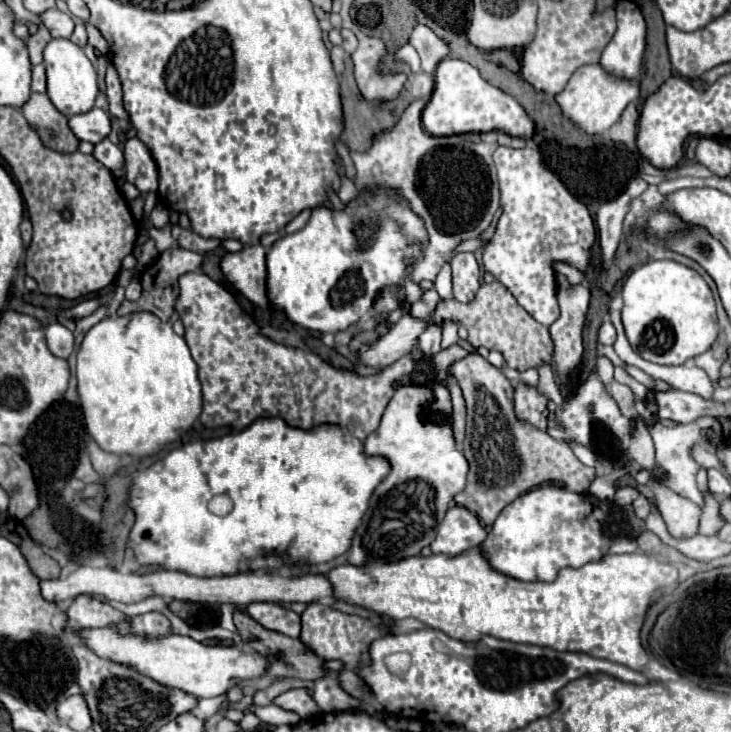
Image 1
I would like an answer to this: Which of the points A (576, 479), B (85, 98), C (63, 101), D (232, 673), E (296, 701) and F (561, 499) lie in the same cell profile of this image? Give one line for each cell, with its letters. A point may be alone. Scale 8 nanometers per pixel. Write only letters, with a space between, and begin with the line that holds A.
A
B C
D
E
F

